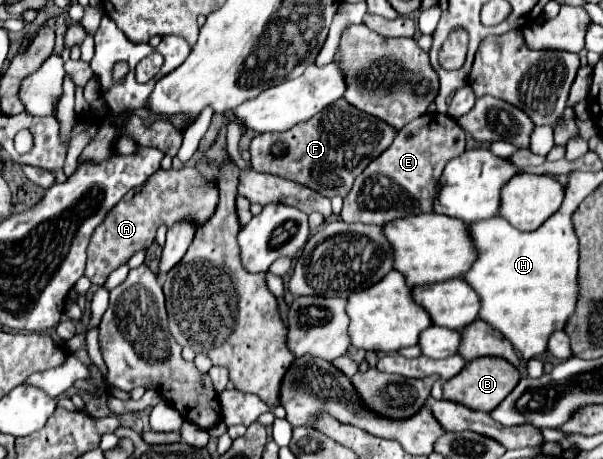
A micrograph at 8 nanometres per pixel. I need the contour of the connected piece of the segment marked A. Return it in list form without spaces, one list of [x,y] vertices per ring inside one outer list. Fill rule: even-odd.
[[[196,168],[182,170],[156,170],[140,188],[130,190],[106,216],[106,220],[94,230],[88,244],[88,264],[84,276],[90,278],[92,284],[102,286],[110,272],[114,272],[122,262],[126,262],[136,250],[146,248],[154,242],[156,228],[166,224],[168,228],[184,218],[192,216],[198,224],[204,224],[218,204],[218,190],[208,182],[200,180]]]

